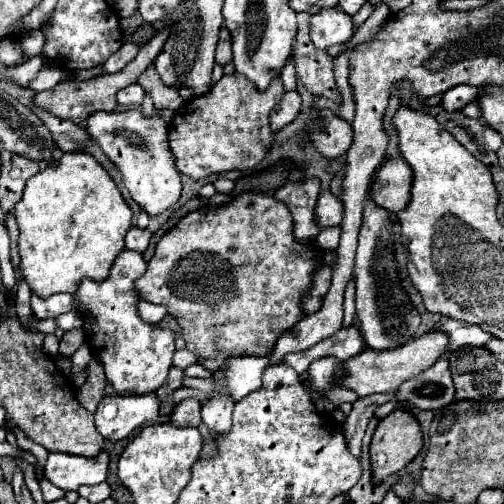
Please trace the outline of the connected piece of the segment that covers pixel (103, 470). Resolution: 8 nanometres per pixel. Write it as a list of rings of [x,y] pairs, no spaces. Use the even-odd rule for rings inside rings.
[[[106,450],[92,458],[52,452],[46,462],[46,478],[66,492],[76,490],[82,484],[100,484],[108,476],[108,462]]]

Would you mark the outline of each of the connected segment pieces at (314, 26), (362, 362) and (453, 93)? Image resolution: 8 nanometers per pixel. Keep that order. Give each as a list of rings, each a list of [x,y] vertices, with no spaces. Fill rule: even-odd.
[[[330,8],[314,14],[310,18],[310,38],[318,48],[330,48],[334,44],[346,42],[356,32],[352,16],[346,12]]]
[[[434,328],[424,332],[418,338],[412,338],[408,344],[398,346],[394,350],[384,350],[384,352],[376,352],[376,350],[366,350],[350,360],[346,360],[346,388],[354,390],[358,396],[368,396],[368,394],[376,394],[376,392],[396,392],[400,388],[402,382],[420,376],[422,372],[426,372],[426,368],[430,368],[436,360],[440,360],[446,354],[446,342],[450,342],[450,336],[446,336],[446,332],[436,332]]]
[[[454,86],[450,88],[448,92],[444,92],[442,96],[442,106],[446,110],[462,110],[466,104],[472,104],[478,100],[478,96],[482,96],[482,88],[476,88],[476,86]]]

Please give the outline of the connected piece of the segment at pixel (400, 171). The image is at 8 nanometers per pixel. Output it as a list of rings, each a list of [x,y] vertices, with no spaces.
[[[402,158],[384,160],[370,186],[372,200],[390,212],[400,212],[410,200],[410,184],[412,170]]]

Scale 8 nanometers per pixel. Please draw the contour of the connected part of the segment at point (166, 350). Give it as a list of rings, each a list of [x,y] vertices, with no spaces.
[[[124,248],[116,256],[114,266],[110,268],[110,276],[102,284],[86,278],[76,292],[80,304],[94,314],[90,344],[96,358],[104,364],[106,380],[116,392],[131,392],[136,396],[155,392],[166,382],[174,354],[174,332],[146,324],[138,318],[136,302],[140,296],[134,292],[134,280],[144,272],[146,262],[142,254]]]

